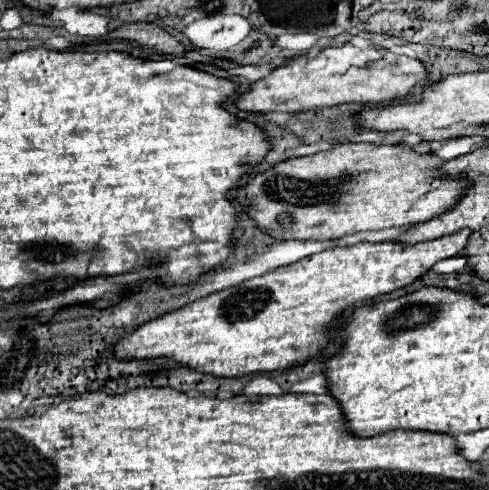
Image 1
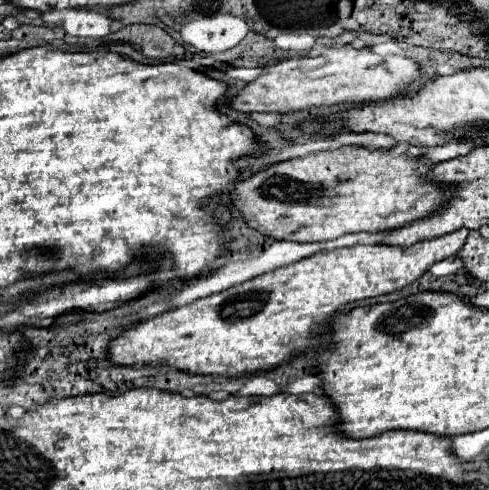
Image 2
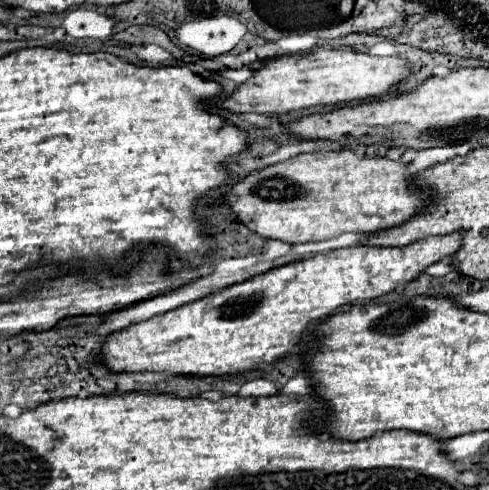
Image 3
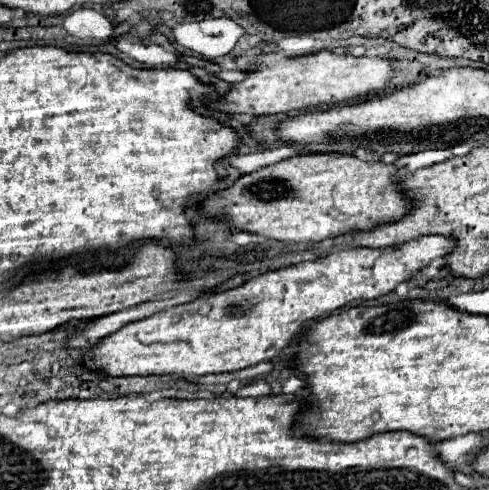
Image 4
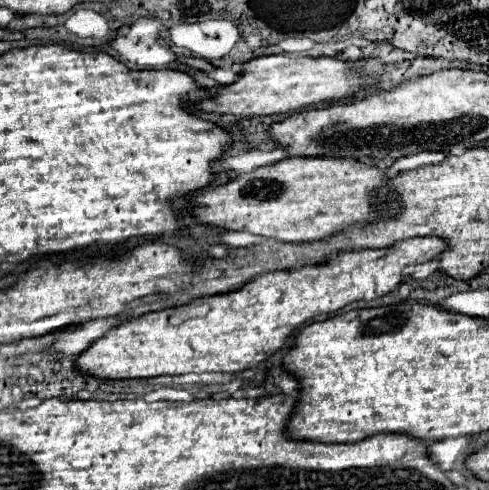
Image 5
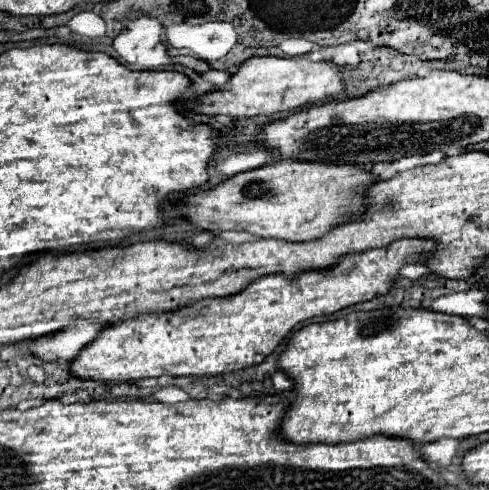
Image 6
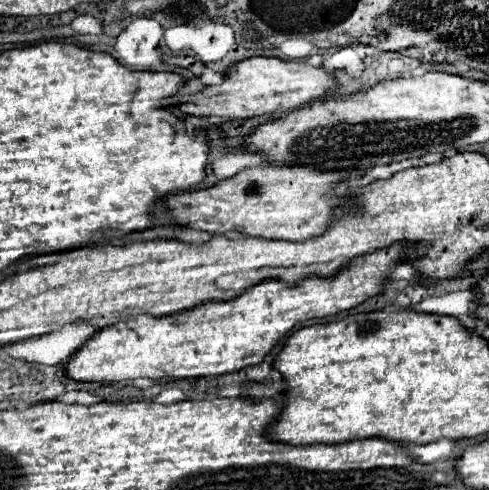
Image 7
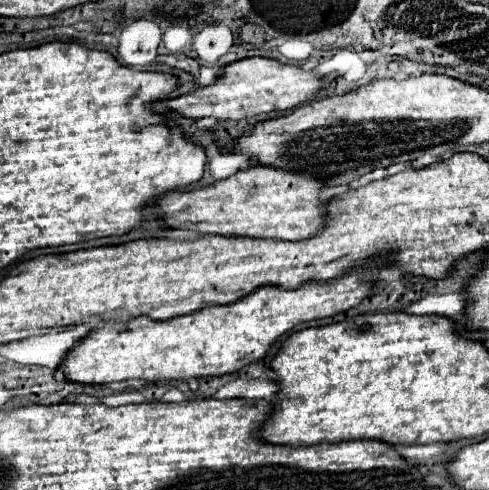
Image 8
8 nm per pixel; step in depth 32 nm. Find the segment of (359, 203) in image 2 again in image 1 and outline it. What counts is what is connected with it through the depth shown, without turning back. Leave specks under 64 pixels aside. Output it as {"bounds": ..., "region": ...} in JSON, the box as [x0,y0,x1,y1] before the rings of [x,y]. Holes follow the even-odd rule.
{"bounds":[236,144,468,240],"region":[[[340,144],[332,150],[326,152],[316,152],[314,156],[302,156],[302,158],[290,158],[286,162],[280,162],[272,168],[268,168],[266,172],[260,172],[256,176],[252,176],[248,182],[244,182],[238,188],[236,200],[244,206],[244,212],[248,214],[250,220],[254,220],[254,226],[260,228],[262,232],[270,234],[276,240],[332,240],[332,238],[342,238],[344,234],[356,234],[362,230],[384,230],[384,228],[392,228],[392,226],[408,226],[408,224],[418,224],[424,220],[430,220],[438,214],[442,214],[444,210],[448,210],[450,206],[456,204],[456,200],[460,198],[464,186],[468,186],[468,180],[456,180],[456,178],[442,178],[438,176],[438,166],[442,164],[440,158],[432,156],[432,154],[416,154],[412,152],[408,146],[374,146],[374,144]]]}

